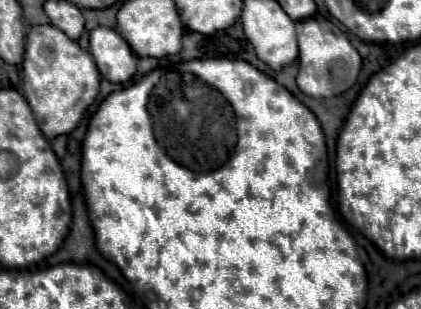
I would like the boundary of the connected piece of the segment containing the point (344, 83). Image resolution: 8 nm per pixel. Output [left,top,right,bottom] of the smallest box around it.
[296,16,362,98]

